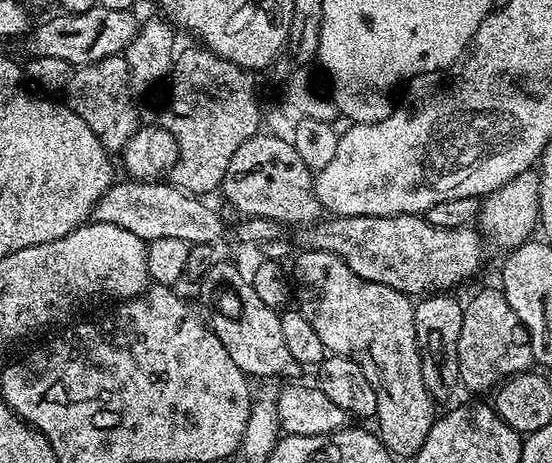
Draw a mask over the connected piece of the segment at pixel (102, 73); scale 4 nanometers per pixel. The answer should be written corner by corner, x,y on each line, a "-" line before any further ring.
123,55
106,56
93,64
81,64
69,76
66,85
66,103
78,114
78,118
82,118
82,122
86,122
86,126
96,126
100,128
104,122
104,130
112,130
110,136
106,138
114,138
114,142
122,140
126,136
126,132
131,136
135,135
138,129
136,122
136,104
134,93
130,83
128,74
128,64
124,61

